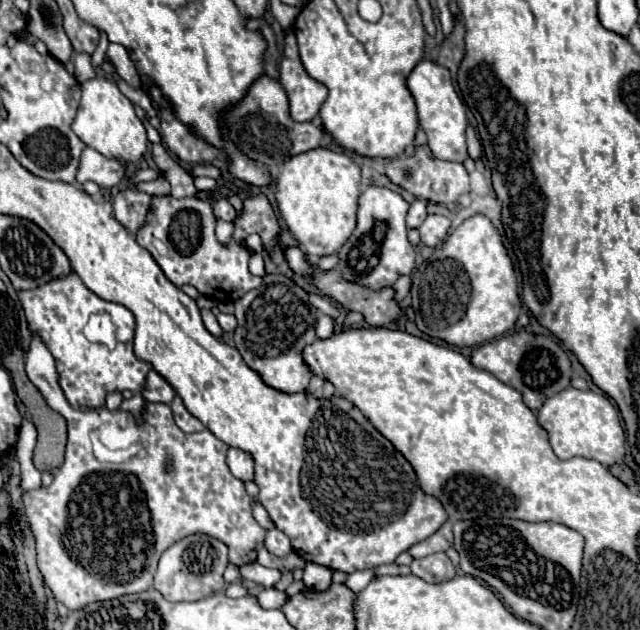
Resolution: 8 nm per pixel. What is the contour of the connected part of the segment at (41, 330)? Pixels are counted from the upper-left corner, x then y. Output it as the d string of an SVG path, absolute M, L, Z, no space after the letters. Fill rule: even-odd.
M71 271L65 277L53 279L45 285L39 285L31 291L19 291L17 293L29 323L29 331L41 337L45 347L51 351L51 355L57 361L57 373L59 373L59 385L67 397L67 401L75 407L103 407L107 391L139 391L143 389L143 379L147 377L147 371L151 371L151 363L141 361L133 353L133 331L135 331L135 319L133 313L119 305L109 303L101 297L97 297L93 291L85 287L85 283L79 279L75 271ZM91 313L109 313L115 327L117 327L117 347L107 349L103 343L91 343L83 335L83 327Z

